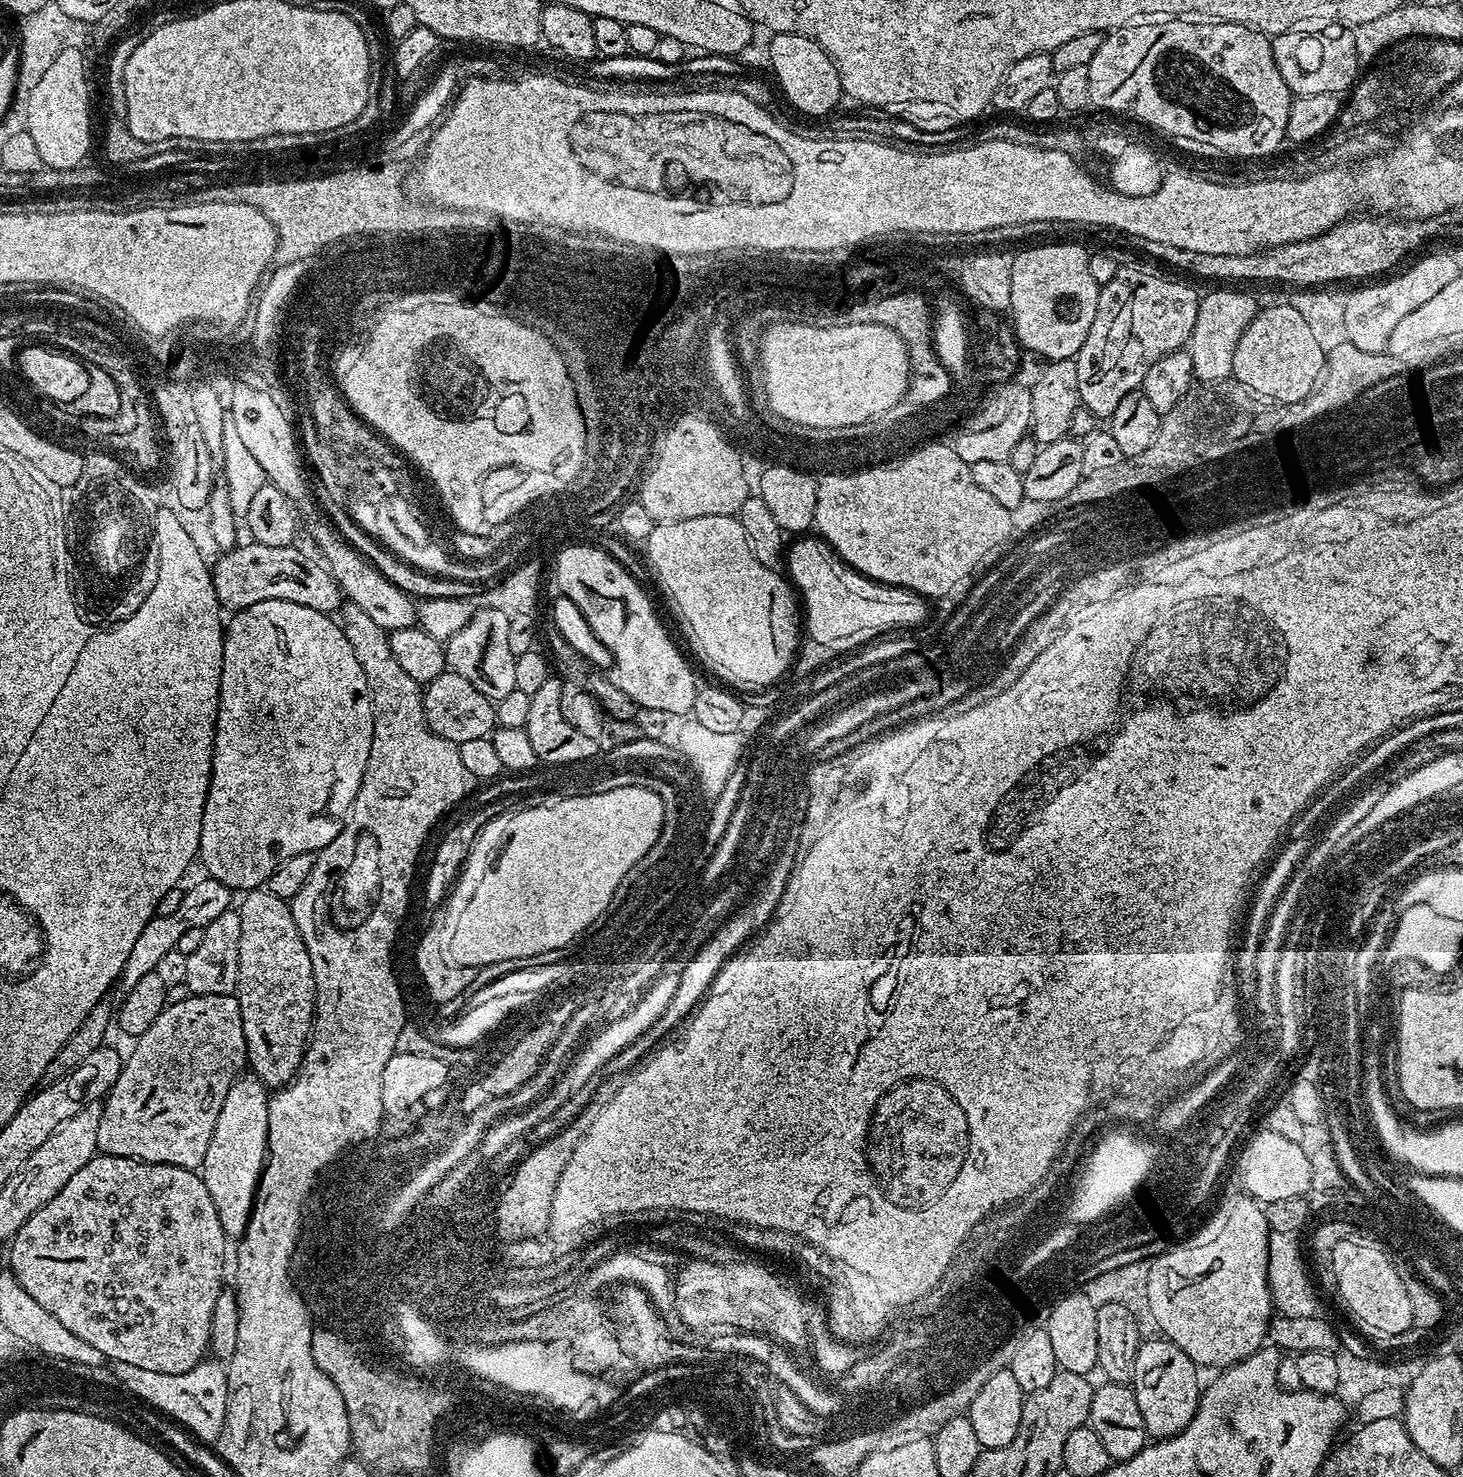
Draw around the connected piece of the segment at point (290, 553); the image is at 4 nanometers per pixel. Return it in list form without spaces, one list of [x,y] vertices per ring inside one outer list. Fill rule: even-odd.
[[[255,542],[241,543],[239,546],[233,546],[218,557],[211,565],[210,571],[212,581],[214,582],[214,594],[218,598],[221,609],[235,614],[241,608],[254,606],[254,602],[270,602],[271,600],[281,600],[282,602],[298,602],[298,606],[310,606],[310,610],[318,610],[329,614],[335,613],[341,607],[341,603],[336,601],[336,595],[341,592],[332,592],[332,588],[324,588],[320,592],[320,580],[324,580],[324,573],[328,571],[326,567],[320,572],[324,564],[319,559],[311,560],[304,552],[299,552],[299,547],[293,546],[262,546]]]

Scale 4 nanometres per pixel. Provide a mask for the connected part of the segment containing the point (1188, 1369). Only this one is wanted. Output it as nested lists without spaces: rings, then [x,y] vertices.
[[[1145,1339],[1136,1351],[1130,1387],[1142,1410],[1145,1433],[1152,1438],[1176,1436],[1192,1421],[1202,1395],[1198,1365],[1174,1342]]]

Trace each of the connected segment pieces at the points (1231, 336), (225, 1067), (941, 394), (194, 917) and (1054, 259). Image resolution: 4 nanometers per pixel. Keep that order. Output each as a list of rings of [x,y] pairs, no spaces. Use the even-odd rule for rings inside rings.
[[[1208,292],[1200,296],[1198,318],[1194,322],[1192,338],[1186,350],[1192,355],[1192,374],[1201,385],[1227,380],[1232,376],[1234,350],[1258,307],[1255,295],[1244,292]]]
[[[185,995],[185,1000],[173,999],[164,1007],[162,1014],[154,1018],[150,1030],[146,1034],[135,1037],[132,1053],[127,1053],[122,1070],[118,1074],[118,1082],[114,1082],[112,1091],[108,1093],[102,1104],[102,1122],[98,1122],[98,1149],[101,1153],[122,1158],[144,1160],[147,1164],[173,1164],[193,1170],[199,1169],[206,1158],[207,1147],[210,1146],[211,1136],[214,1134],[215,1124],[218,1122],[219,1111],[222,1110],[226,1094],[231,1084],[245,1071],[248,1064],[248,1051],[246,1050],[246,1034],[242,1030],[242,1014],[235,995],[231,996],[194,996]]]
[[[907,288],[903,293],[893,292],[874,297],[868,306],[866,304],[860,306],[862,314],[852,312],[850,322],[882,325],[886,326],[890,332],[896,330],[906,336],[906,340],[912,344],[912,348],[916,348],[916,350],[912,350],[916,376],[912,381],[912,386],[905,392],[904,396],[908,402],[910,400],[916,406],[928,406],[938,401],[941,403],[950,394],[948,392],[954,383],[932,347],[933,313],[931,303],[913,290]]]
[[[204,876],[203,879],[194,883],[187,891],[181,893],[177,910],[172,910],[170,914],[162,915],[157,913],[150,922],[143,928],[142,934],[138,934],[134,946],[130,950],[130,958],[126,958],[126,966],[120,972],[118,981],[121,989],[127,990],[134,987],[141,978],[146,978],[146,974],[157,971],[160,963],[176,952],[176,943],[190,928],[202,928],[209,925],[218,915],[229,911],[232,904],[233,893],[231,889],[216,879]]]
[[[1040,244],[1012,256],[1010,317],[1021,349],[1029,348],[1048,362],[1071,360],[1080,353],[1096,317],[1102,287],[1090,274],[1089,255],[1089,249],[1080,244]]]

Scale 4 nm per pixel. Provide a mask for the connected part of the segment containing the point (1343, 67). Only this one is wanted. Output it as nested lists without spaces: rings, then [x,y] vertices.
[[[1293,30],[1271,37],[1278,74],[1282,74],[1293,97],[1331,92],[1347,93],[1356,83],[1362,68],[1351,31],[1341,31],[1344,32],[1341,36],[1315,36],[1312,32],[1304,31],[1308,30]]]

